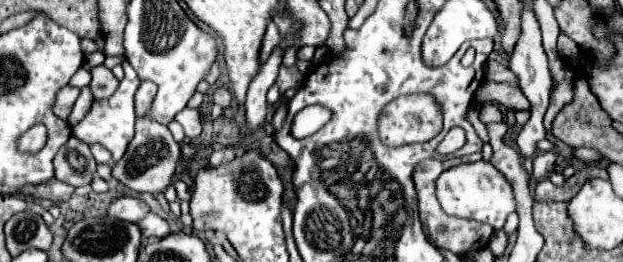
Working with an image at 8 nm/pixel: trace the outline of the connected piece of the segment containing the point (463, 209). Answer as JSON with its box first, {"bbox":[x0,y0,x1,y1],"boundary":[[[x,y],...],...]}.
{"bbox":[436,161,518,231],"boundary":[[[488,161],[464,163],[464,165],[458,165],[458,167],[452,167],[444,173],[440,173],[440,177],[436,179],[436,197],[438,197],[444,213],[448,213],[452,217],[460,217],[460,219],[488,223],[488,225],[492,225],[494,231],[504,227],[510,213],[518,211],[518,203],[512,193],[512,185]]]}

